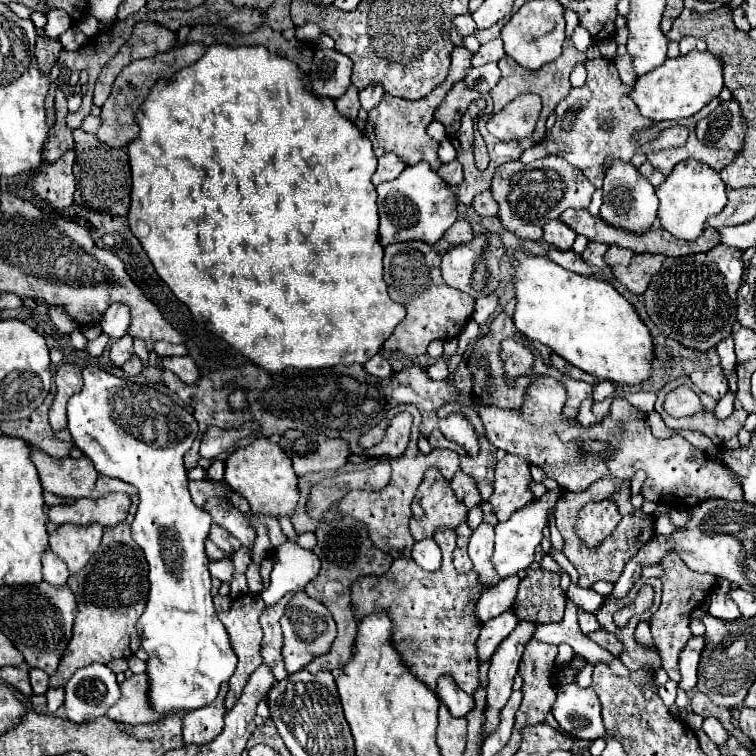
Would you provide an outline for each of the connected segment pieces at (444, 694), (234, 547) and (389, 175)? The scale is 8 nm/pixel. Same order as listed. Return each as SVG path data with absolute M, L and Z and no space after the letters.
M441 676L437 680L437 696L455 718L467 716L467 712L473 708L473 696L465 694L451 676Z
M213 524L211 532L209 532L209 538L225 552L227 558L231 558L231 556L241 548L241 542L239 542L235 536L231 536L225 528L217 526L217 524Z
M385 154L379 158L379 166L373 174L373 184L379 186L381 182L387 182L387 180L393 180L395 176L399 176L403 172L405 164L401 164L401 160L393 154Z

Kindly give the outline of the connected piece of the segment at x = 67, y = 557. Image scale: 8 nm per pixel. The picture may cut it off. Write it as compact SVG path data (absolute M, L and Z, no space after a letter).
M63 524L49 534L49 546L67 564L71 574L77 574L93 552L99 548L103 528L99 524L75 526Z

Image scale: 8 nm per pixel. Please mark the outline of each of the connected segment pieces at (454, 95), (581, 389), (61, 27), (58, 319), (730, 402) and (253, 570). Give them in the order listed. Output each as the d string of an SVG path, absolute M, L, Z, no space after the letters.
M457 82L445 96L445 100L437 106L435 110L435 120L441 122L447 130L449 136L453 136L459 130L461 124L461 116L465 112L465 104L469 104L469 100L479 98L481 94L469 86L465 86L463 82Z
M565 376L565 390L567 390L567 418L575 418L579 404L585 398L591 398L591 386L587 382L571 380L569 376Z
M53 10L47 14L47 24L43 28L43 34L51 40L59 40L59 36L71 26L71 20L67 16L67 12L61 10Z
M51 306L51 308L49 308L49 316L51 316L53 324L55 324L61 332L65 332L65 334L71 334L71 332L77 328L77 324L73 322L73 318L69 318L63 308Z
M728 391L727 394L725 394L725 396L717 402L714 410L716 418L723 420L730 416L734 410L734 400L735 394Z
M249 564L247 568L247 584L249 592L259 594L261 592L261 578L259 578L259 564Z

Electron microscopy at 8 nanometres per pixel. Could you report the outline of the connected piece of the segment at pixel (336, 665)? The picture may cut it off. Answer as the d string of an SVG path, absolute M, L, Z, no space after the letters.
M337 514L331 522L323 522L317 530L317 544L313 548L313 554L319 556L321 560L321 572L319 576L307 584L305 594L309 598L319 600L321 604L325 604L325 608L331 612L331 616L337 622L337 638L333 640L333 646L327 654L319 656L317 660L313 660L311 664L305 666L307 672L321 672L321 670L339 670L349 662L349 656L353 654L353 642L355 642L355 634L357 634L357 620L355 620L355 610L349 602L349 588L351 584L359 578L359 576L381 576L389 570L393 558L385 552L381 552L379 548L373 546L367 526L363 522L357 522L355 518L351 518L349 514Z

